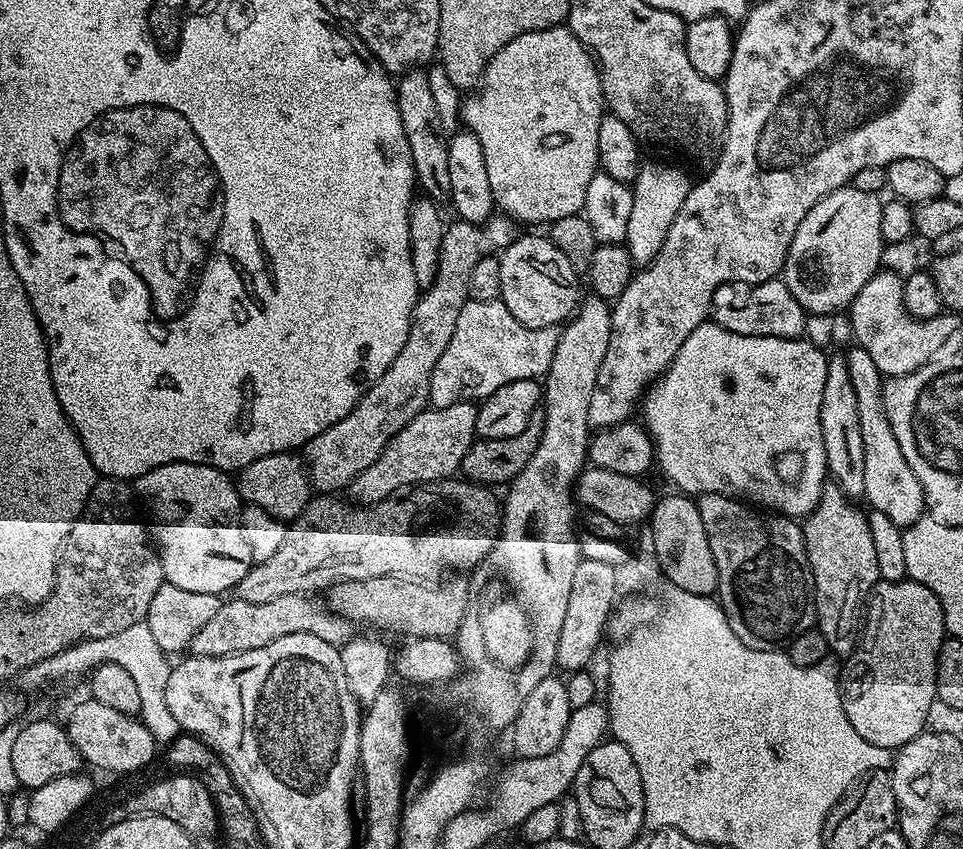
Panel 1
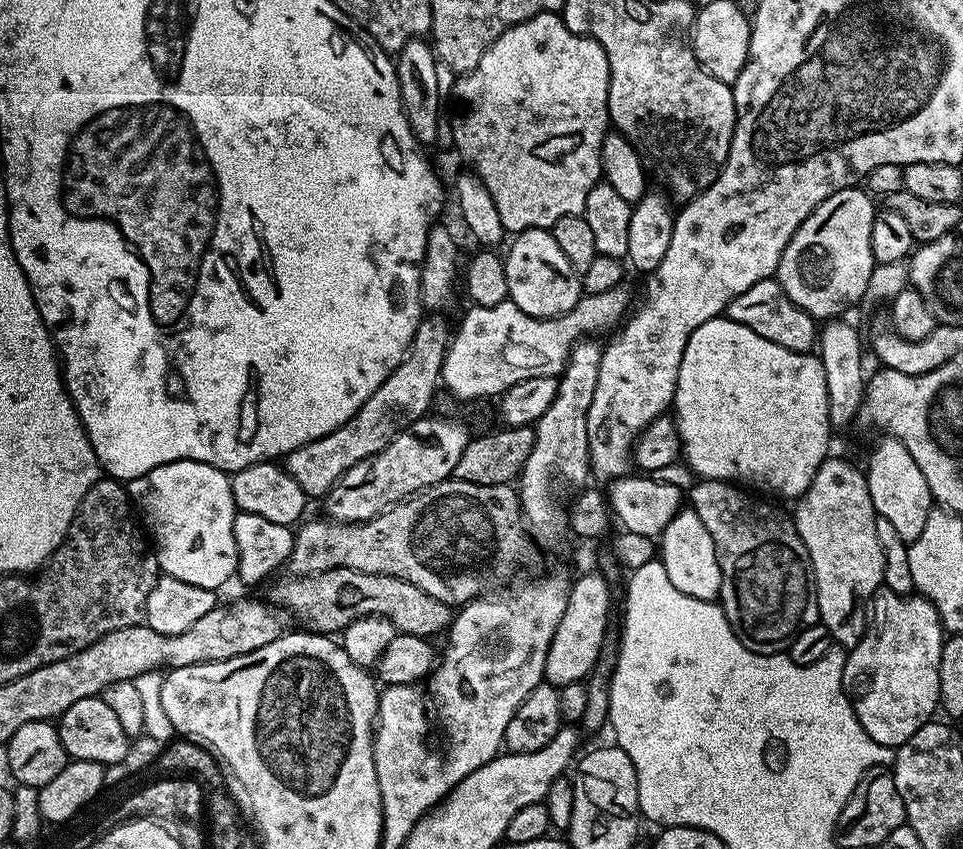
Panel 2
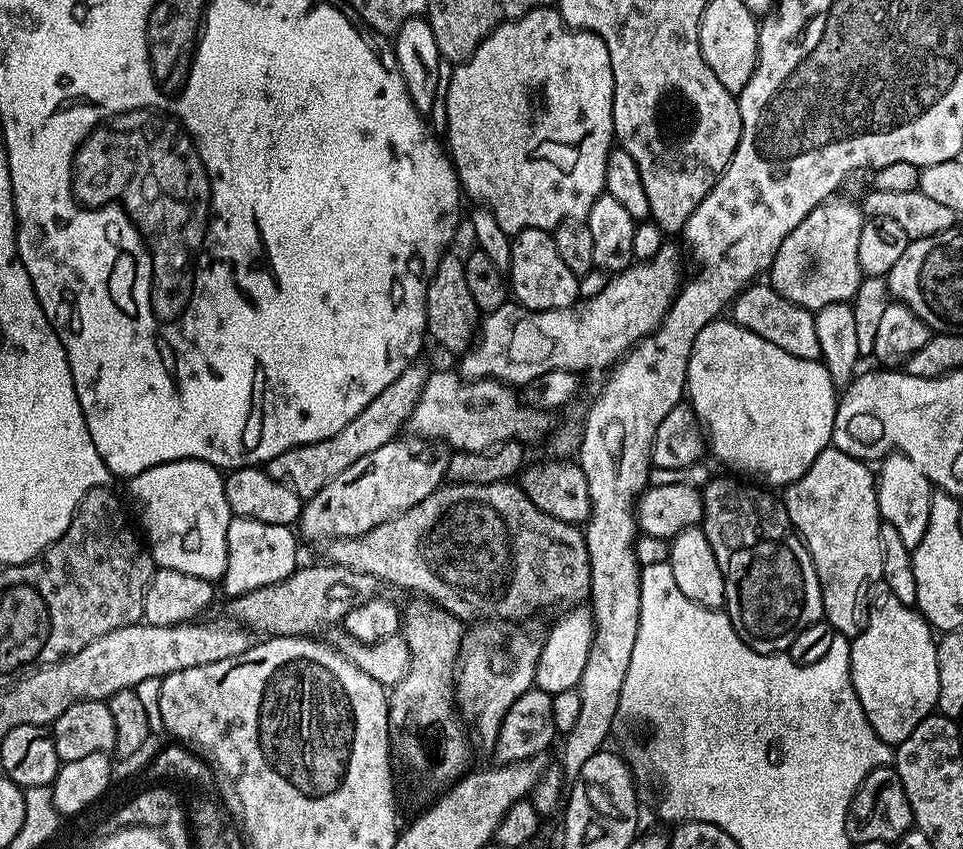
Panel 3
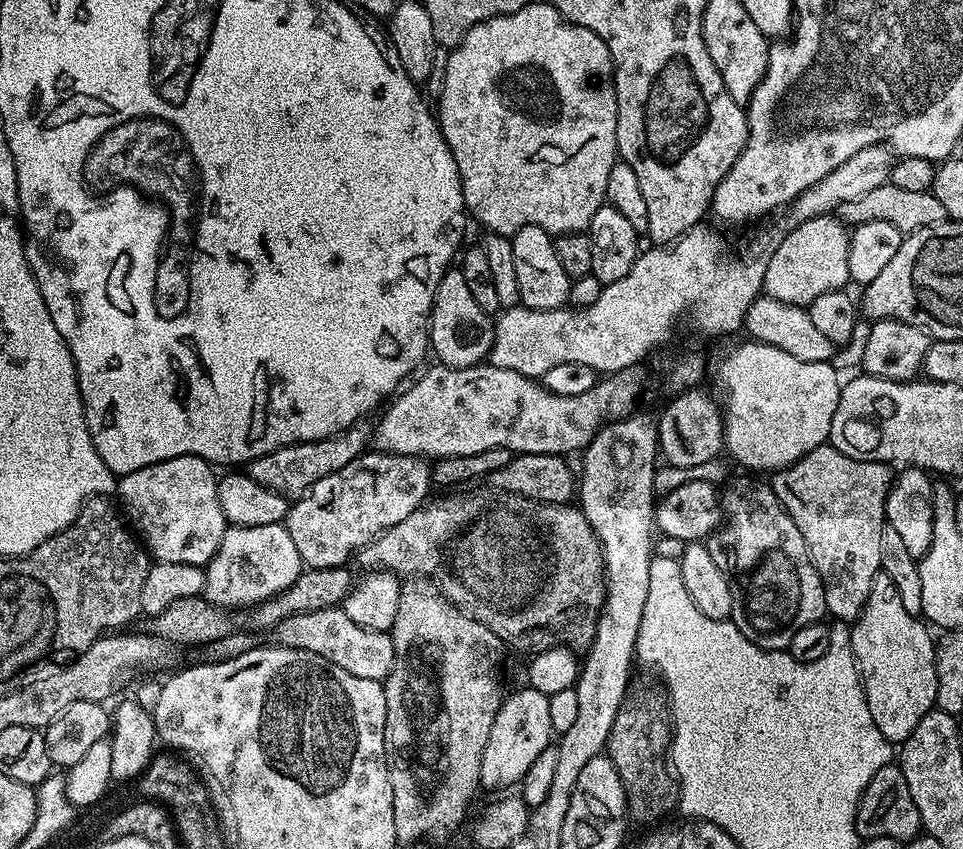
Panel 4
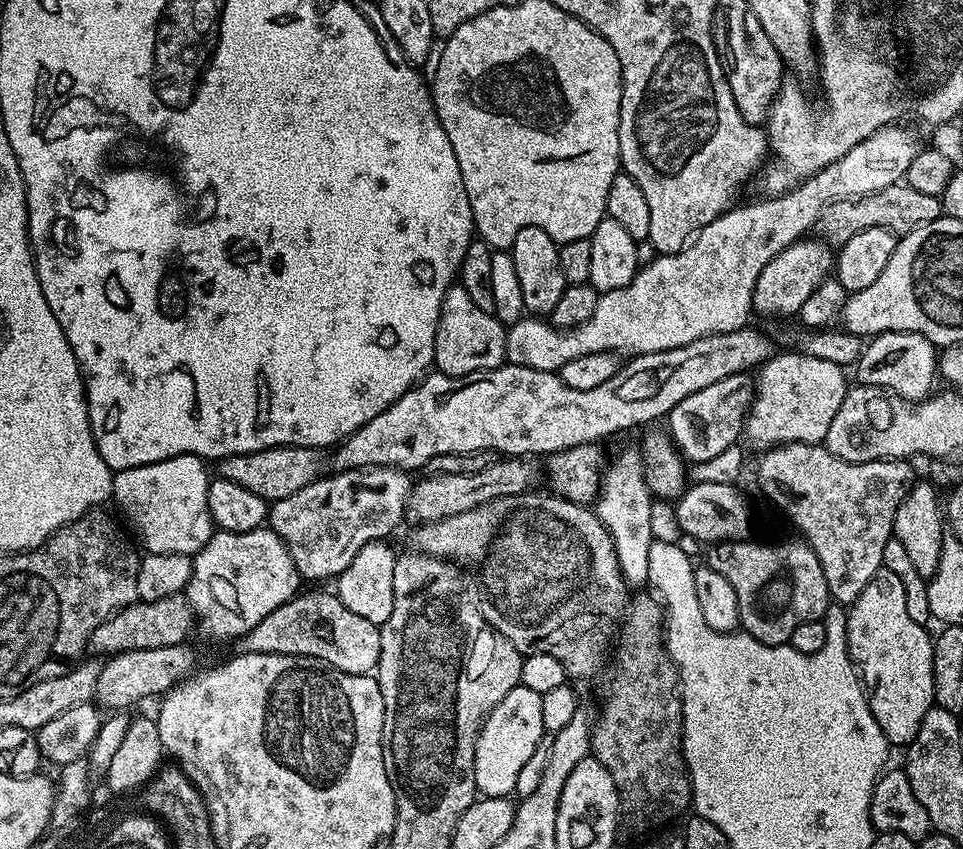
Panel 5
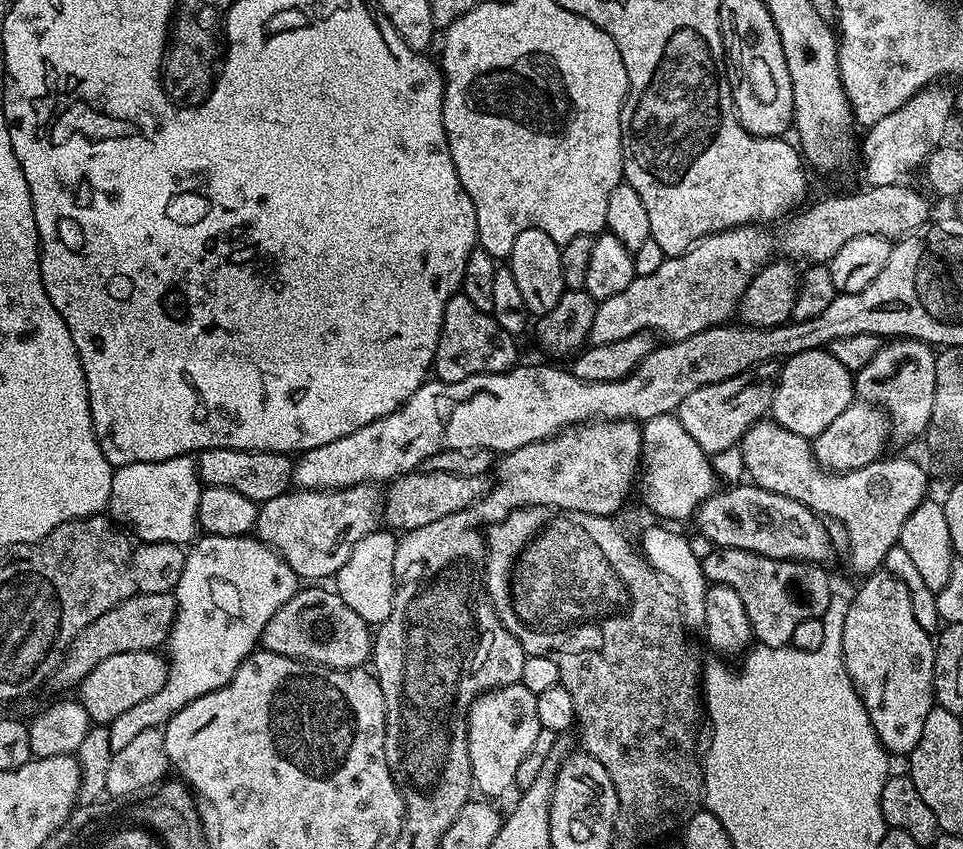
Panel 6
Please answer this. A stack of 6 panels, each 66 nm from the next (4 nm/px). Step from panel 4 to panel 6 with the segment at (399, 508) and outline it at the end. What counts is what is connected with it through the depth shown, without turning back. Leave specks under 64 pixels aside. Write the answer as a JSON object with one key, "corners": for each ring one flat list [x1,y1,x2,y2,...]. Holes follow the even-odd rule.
{"corners":[[365,482,349,488,327,490,289,490,259,505,255,535,285,560,304,582,324,582,350,558,354,546,366,534,381,527,386,496,375,483]]}

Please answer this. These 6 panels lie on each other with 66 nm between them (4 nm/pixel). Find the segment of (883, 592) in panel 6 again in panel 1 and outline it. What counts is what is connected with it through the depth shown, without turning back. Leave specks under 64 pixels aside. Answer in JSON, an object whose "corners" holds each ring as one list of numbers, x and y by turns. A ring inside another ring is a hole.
{"corners":[[880,580,872,587,872,595,866,601,866,623,863,628,856,649,847,657,845,664,848,665,842,668,846,718,850,718,850,726,854,726,854,730,858,730,866,742,898,750,919,732,925,731,927,724,924,723,932,712,932,704,937,703,936,659,946,639,944,611,934,593,917,580]]}

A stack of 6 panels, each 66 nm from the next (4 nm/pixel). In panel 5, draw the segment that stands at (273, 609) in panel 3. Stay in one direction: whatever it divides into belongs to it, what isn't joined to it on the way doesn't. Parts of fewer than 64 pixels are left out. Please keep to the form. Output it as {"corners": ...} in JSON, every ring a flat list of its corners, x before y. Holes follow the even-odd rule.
{"corners":[[170,594,170,598,158,598,158,602,137,599,135,604,118,610,93,630,90,648,91,651,105,652,104,656,109,658,117,652,154,650,183,644,191,632,194,632,194,617,187,595]]}

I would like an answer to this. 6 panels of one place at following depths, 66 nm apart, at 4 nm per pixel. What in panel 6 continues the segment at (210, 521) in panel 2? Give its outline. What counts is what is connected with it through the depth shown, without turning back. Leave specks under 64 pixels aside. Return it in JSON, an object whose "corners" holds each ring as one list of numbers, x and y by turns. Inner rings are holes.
{"corners":[[191,455,175,456,162,462,127,464,112,474,108,499,111,519,120,522,125,516,132,527,131,535,146,544,191,545,198,536,196,515,201,487,198,464]]}

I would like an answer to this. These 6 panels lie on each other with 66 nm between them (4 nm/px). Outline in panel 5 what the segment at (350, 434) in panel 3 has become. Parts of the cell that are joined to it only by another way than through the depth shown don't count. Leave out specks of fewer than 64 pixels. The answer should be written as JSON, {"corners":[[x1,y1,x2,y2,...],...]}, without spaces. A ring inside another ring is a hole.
{"corners":[[267,448,252,452,249,456,226,456,219,461,219,479,238,482,238,486,246,486,252,494,266,501,290,498,290,494,298,494,302,486,313,484,325,471,325,453,319,448],[324,468,324,469,323,469]]}

